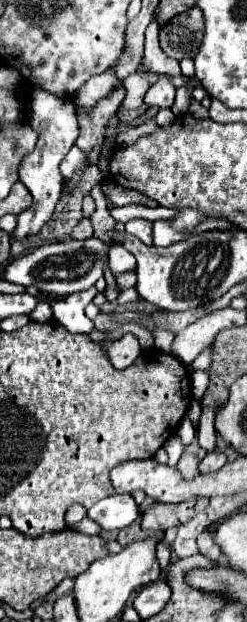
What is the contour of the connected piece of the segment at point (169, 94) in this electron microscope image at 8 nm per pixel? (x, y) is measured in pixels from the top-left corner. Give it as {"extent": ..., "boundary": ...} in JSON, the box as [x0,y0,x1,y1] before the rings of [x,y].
{"extent":[144,75,176,109],"boundary":[[[158,75],[156,83],[150,85],[150,89],[146,91],[144,103],[148,107],[170,109],[174,103],[174,93],[176,93],[176,87],[172,85],[172,77],[170,75]]]}

